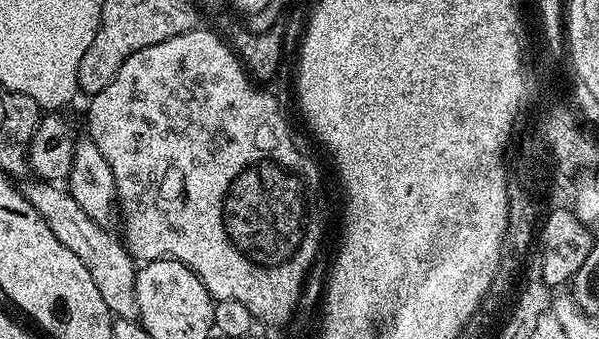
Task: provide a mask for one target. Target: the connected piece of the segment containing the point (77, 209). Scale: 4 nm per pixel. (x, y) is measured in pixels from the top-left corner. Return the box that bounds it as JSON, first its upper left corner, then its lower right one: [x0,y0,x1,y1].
[21,178,138,320]

